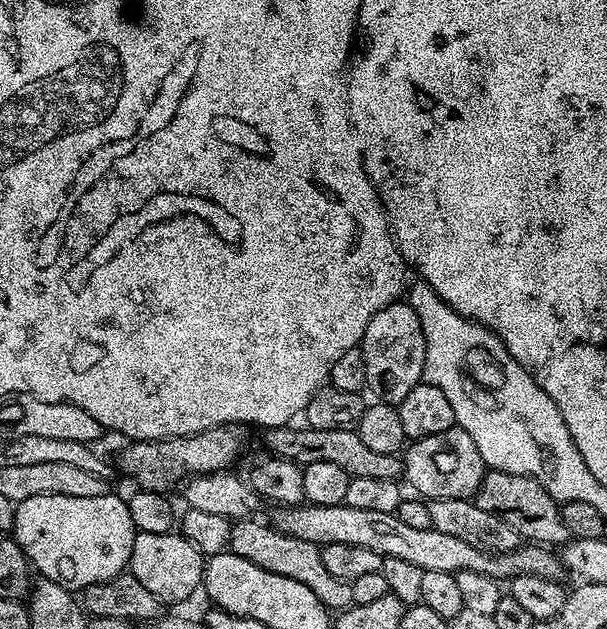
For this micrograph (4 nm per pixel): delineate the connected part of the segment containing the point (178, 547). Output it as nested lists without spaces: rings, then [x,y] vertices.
[[[174,531],[163,535],[138,533],[135,543],[131,547],[131,559],[127,569],[132,573],[155,599],[162,603],[169,601],[185,601],[193,592],[202,588],[205,579],[205,554],[199,552],[192,543],[180,532]]]

